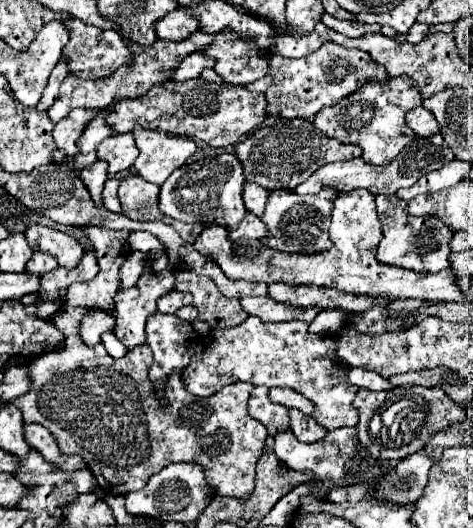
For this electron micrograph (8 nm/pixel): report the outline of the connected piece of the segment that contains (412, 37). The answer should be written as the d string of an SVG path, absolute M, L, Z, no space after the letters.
M415 23L411 29L409 29L409 33L407 33L407 43L419 43L425 35L427 35L427 29L429 29L429 25L423 25L423 23Z

